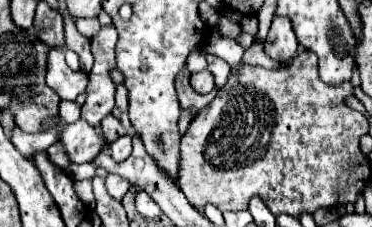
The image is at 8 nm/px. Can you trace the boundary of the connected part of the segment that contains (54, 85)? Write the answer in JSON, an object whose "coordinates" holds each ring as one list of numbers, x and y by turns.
{"coordinates":[[49,49,47,59,47,85,59,93,61,99,75,101,87,89,87,73,73,71,65,63,65,49]]}

